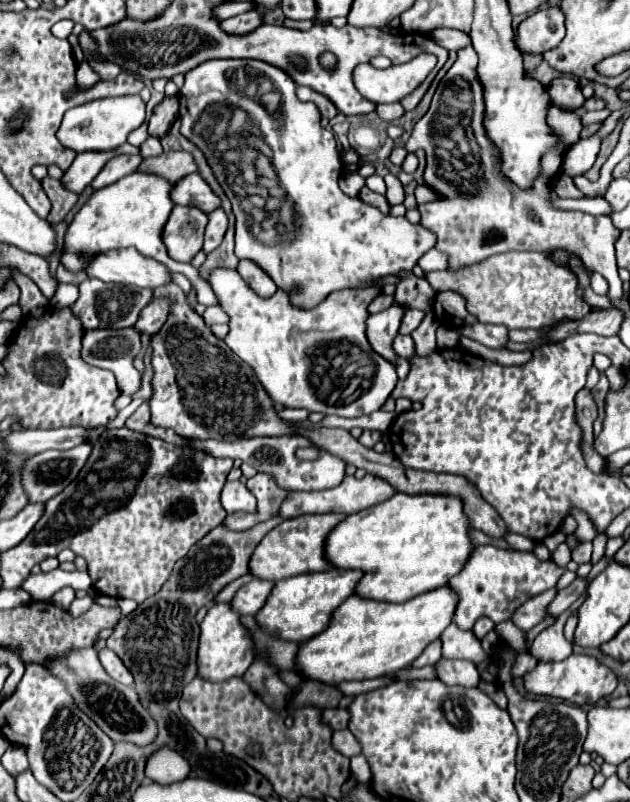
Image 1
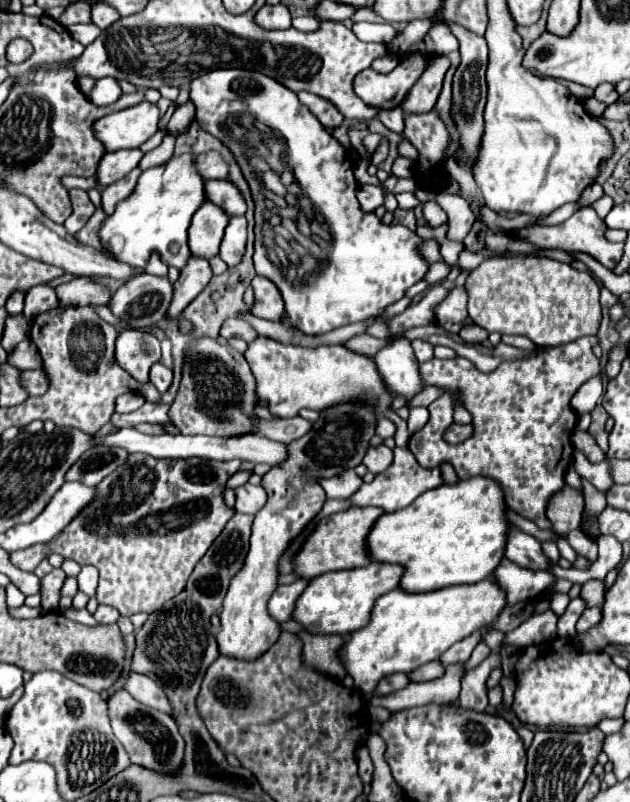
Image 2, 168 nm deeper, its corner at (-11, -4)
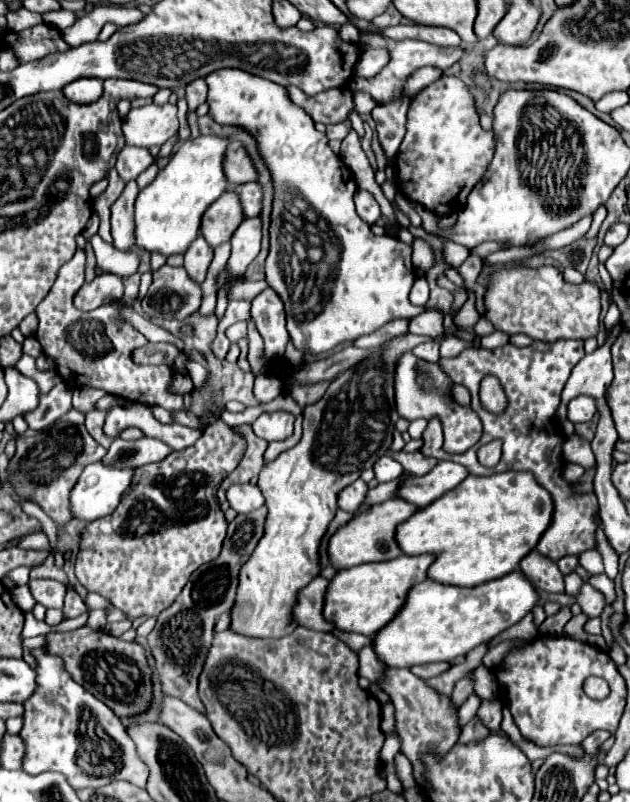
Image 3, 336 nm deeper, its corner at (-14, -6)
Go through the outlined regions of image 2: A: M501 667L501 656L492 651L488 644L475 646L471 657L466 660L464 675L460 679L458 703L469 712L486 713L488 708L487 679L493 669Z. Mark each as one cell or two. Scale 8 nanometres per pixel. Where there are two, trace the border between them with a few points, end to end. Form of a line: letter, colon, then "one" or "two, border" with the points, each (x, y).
A: two, border (492, 651), (473, 668), (465, 672)

